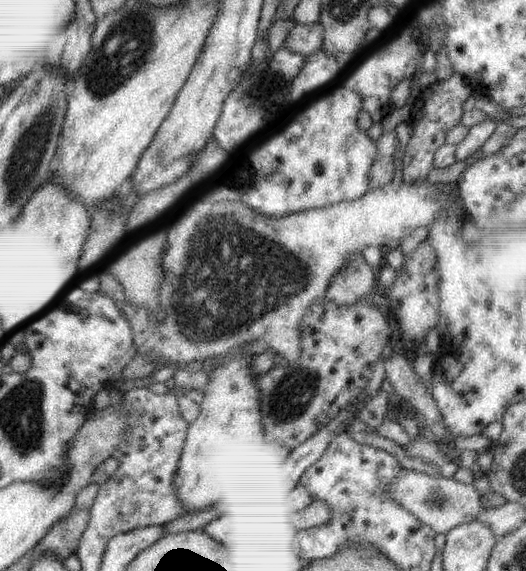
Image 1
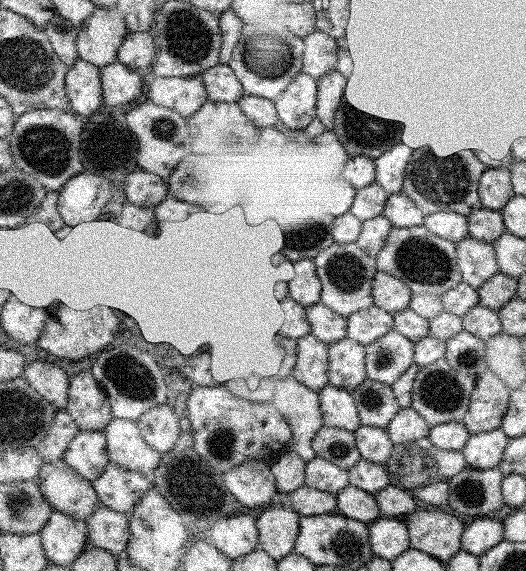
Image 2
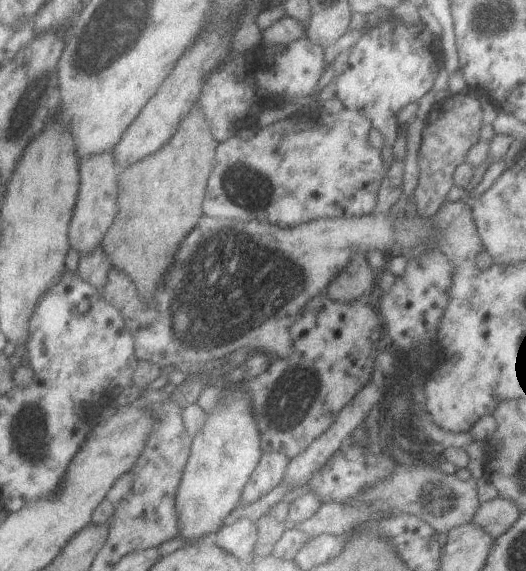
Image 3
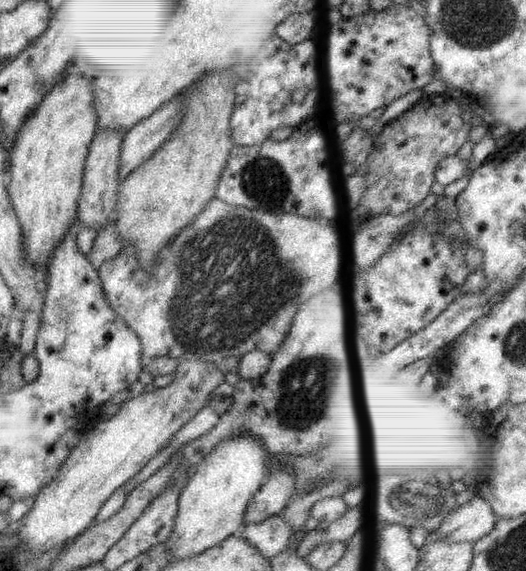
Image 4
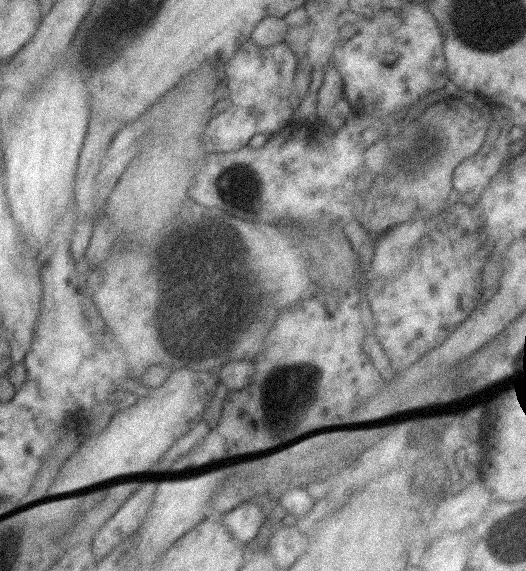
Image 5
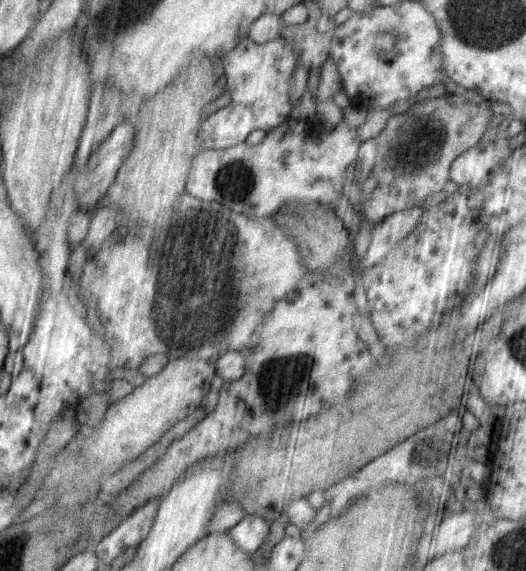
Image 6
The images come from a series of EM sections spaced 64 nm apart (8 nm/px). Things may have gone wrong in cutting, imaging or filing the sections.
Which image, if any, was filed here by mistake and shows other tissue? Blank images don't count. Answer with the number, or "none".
2

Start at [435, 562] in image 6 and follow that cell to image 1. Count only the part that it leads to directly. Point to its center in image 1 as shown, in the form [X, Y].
[466, 555]

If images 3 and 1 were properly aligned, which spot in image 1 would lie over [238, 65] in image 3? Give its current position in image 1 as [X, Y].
[250, 83]

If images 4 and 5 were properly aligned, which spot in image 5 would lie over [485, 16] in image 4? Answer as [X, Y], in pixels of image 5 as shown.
[497, 18]

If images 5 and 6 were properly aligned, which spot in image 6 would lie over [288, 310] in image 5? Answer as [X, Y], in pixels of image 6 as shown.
[285, 300]

